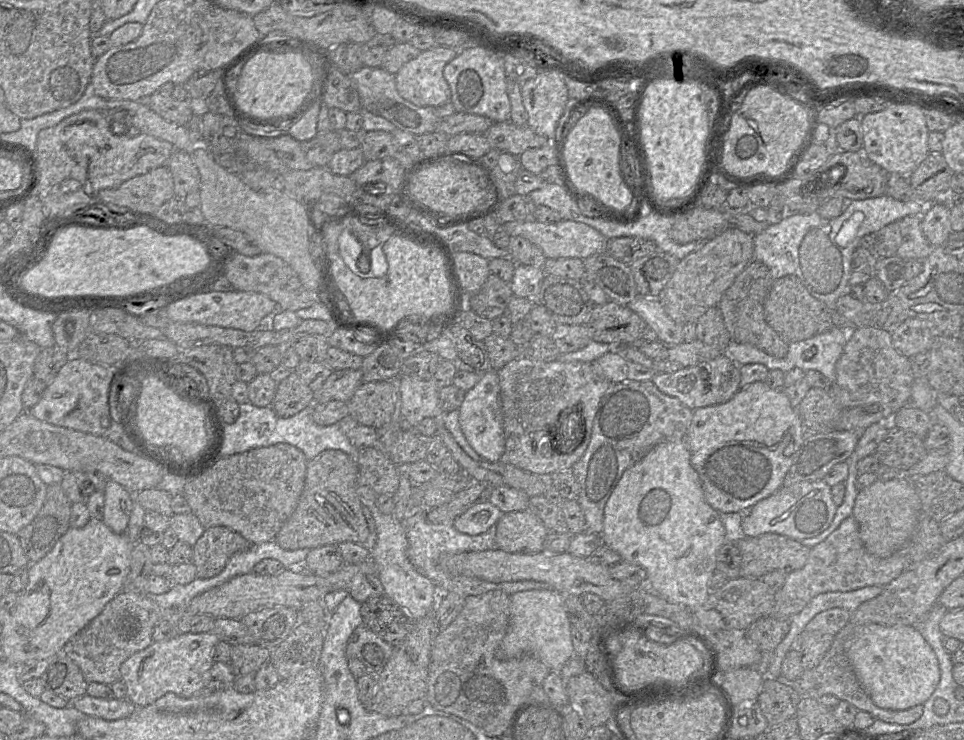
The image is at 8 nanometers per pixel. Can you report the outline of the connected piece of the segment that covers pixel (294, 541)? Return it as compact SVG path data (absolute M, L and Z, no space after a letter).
M327 449L306 466L305 483L297 506L275 537L285 550L314 549L353 542L369 545L375 539L362 512L358 494L359 469L354 457L338 449Z

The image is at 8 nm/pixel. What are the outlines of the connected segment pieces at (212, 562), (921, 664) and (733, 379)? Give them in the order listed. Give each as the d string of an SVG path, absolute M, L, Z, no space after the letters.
M214 526L205 529L201 537L192 546L192 563L196 567L197 578L208 579L217 576L224 570L232 555L246 551L251 546L252 544L248 540L232 529L222 526Z
M859 626L846 641L845 653L862 688L874 704L882 709L901 711L924 704L940 681L937 656L913 626Z
M724 354L693 366L681 367L673 372L656 373L651 381L664 394L677 398L691 410L722 404L740 390L739 366Z

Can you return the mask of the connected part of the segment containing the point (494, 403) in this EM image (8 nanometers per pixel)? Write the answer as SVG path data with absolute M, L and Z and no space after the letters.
M488 370L474 387L466 391L459 407L459 423L470 446L485 461L498 462L505 451L498 370Z

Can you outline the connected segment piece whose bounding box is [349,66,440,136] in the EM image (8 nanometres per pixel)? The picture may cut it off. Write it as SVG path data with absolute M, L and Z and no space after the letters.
M364 66L350 74L349 77L358 91L361 111L369 111L374 115L383 117L397 129L414 136L432 133L437 130L440 119L436 115L435 108L417 107L403 99L396 89L395 74L391 74L381 67Z

